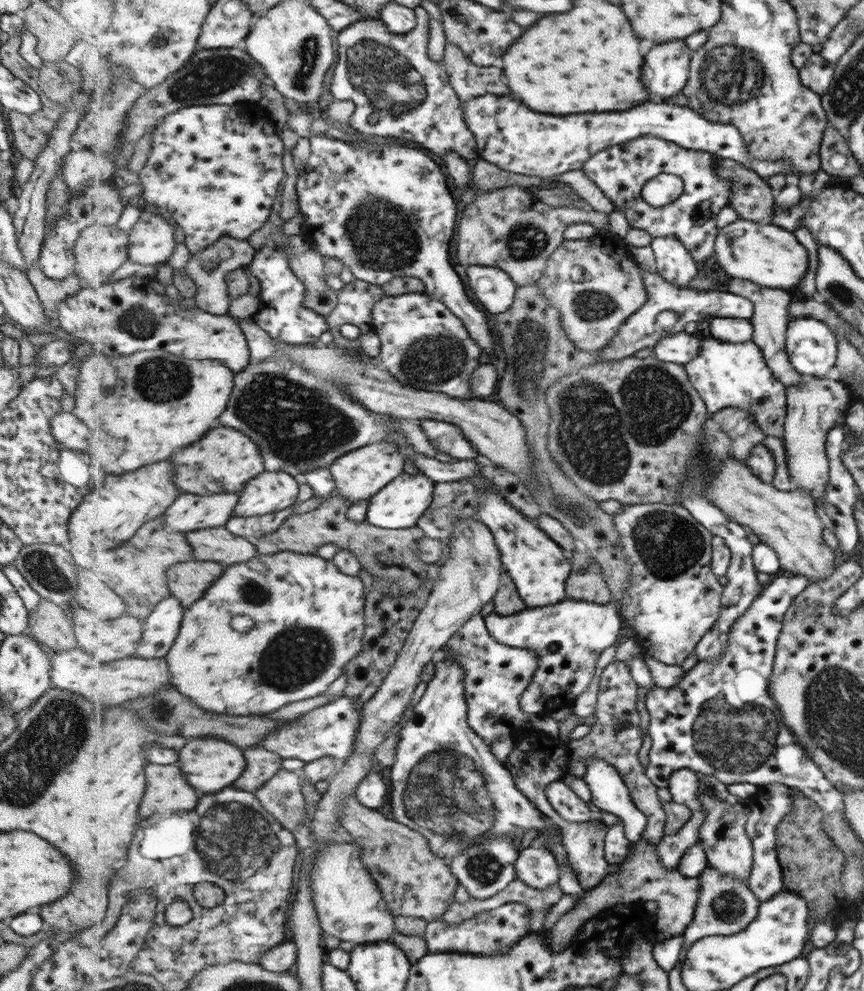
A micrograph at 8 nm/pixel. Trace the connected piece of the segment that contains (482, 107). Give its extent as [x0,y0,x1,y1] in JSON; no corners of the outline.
[462,94,791,180]

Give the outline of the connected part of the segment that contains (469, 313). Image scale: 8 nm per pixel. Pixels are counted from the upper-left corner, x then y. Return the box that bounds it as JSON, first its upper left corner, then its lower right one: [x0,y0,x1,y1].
[297,135,495,361]

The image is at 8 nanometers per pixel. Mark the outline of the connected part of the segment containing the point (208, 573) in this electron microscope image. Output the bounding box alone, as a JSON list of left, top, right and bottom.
[169,562,225,606]

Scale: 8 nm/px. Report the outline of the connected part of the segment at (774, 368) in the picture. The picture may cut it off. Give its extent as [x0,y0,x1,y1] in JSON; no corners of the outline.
[728,278,801,387]

